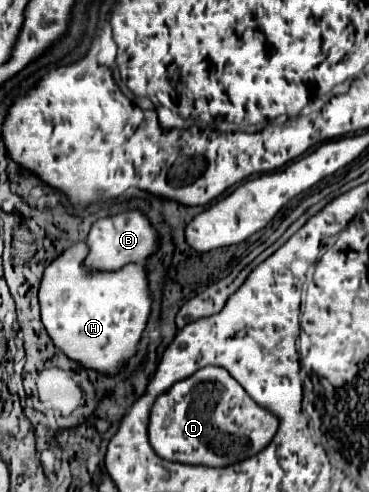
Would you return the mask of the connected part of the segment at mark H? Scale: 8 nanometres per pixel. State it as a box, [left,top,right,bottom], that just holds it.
[39,242,151,374]

